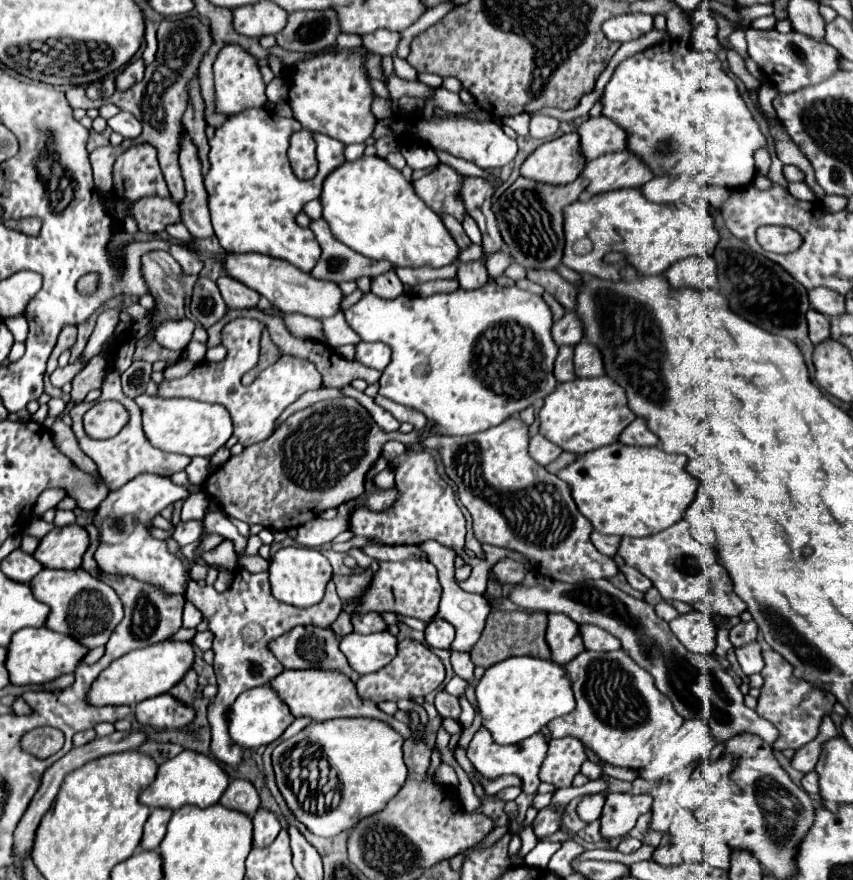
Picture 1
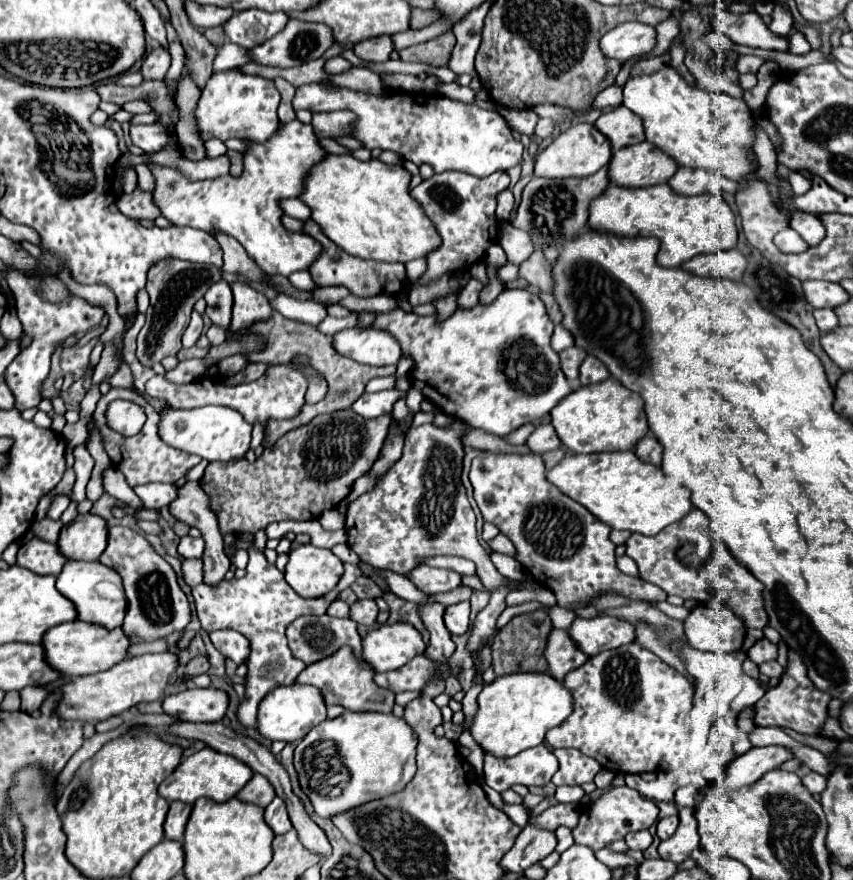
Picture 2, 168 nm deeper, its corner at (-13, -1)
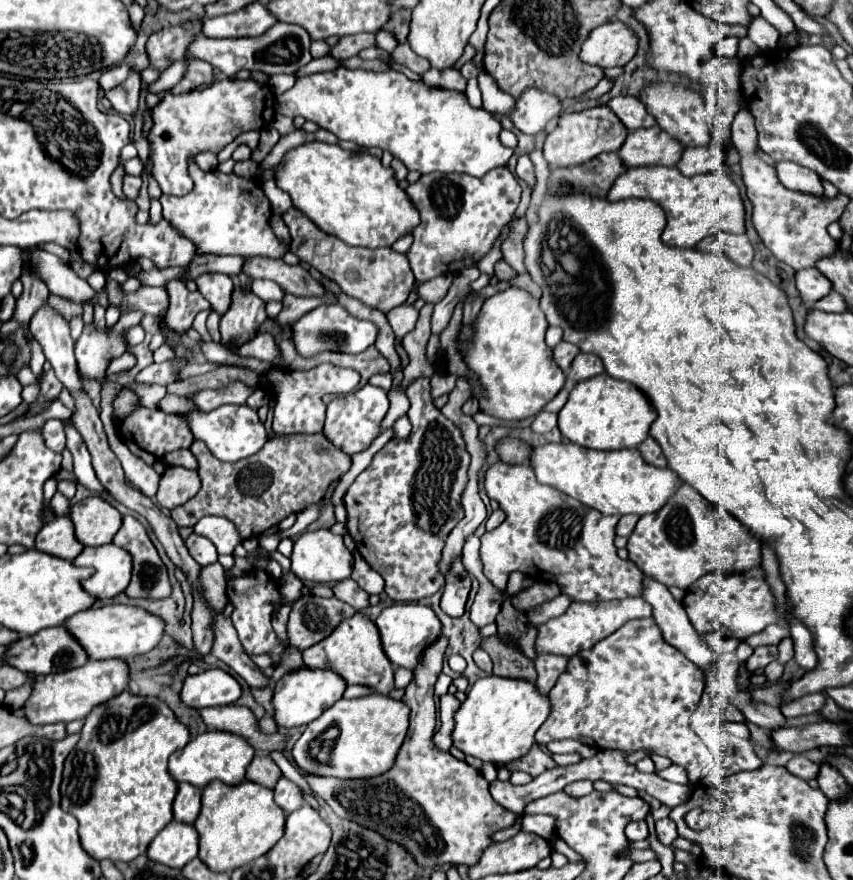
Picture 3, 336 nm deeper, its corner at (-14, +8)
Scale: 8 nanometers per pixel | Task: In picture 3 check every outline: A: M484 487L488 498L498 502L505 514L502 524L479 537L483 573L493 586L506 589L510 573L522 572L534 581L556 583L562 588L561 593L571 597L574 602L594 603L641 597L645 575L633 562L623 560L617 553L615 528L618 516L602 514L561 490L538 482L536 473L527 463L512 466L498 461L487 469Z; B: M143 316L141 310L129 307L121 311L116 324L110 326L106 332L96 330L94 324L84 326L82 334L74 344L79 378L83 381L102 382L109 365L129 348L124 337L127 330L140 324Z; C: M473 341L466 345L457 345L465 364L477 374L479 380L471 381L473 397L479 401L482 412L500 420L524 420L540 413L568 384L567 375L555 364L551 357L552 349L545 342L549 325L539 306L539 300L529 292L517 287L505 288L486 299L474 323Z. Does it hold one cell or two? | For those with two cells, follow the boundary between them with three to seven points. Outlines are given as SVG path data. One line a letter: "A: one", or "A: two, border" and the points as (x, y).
A: one
B: one
C: one

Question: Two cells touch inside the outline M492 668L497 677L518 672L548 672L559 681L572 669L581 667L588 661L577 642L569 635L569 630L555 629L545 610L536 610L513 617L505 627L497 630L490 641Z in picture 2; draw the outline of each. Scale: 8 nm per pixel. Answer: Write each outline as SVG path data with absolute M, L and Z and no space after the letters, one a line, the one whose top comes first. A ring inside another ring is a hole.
M536 610L513 617L505 627L497 630L490 641L492 668L497 677L518 672L548 672L549 664L544 655L553 624L545 610Z
M554 628L549 634L544 655L549 664L548 673L552 673L559 681L563 681L572 669L584 665L590 657L579 649L577 642L570 637L569 630L565 628Z

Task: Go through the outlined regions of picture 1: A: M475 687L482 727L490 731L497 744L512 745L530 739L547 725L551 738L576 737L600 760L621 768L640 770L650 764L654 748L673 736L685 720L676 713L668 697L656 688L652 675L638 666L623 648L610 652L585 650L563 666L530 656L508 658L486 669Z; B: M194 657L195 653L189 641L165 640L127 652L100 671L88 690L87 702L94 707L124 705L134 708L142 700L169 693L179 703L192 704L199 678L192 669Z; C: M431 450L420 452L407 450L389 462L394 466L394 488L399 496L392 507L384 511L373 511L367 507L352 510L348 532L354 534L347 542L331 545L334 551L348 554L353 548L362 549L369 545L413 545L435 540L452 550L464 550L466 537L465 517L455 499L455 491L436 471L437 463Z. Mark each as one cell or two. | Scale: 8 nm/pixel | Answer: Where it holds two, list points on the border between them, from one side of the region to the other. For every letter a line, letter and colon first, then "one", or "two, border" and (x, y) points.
A: two, border (563, 666), (570, 681), (574, 707), (546, 724)
B: two, border (191, 669), (179, 681), (169, 692)
C: one

